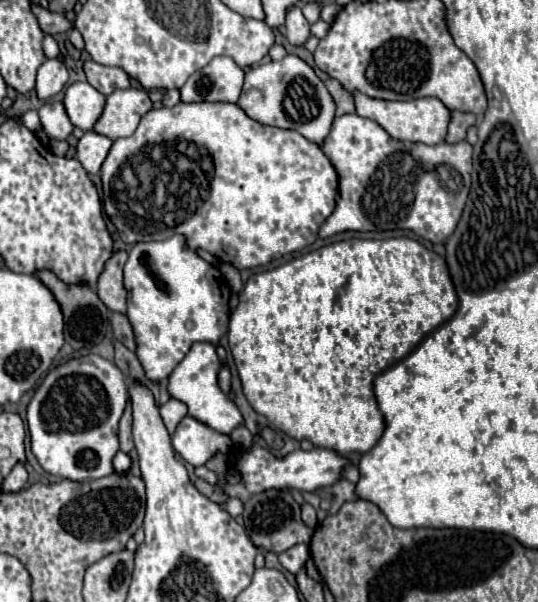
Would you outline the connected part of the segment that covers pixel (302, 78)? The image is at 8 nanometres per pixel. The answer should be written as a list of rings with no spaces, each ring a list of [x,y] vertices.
[[[285,56],[279,62],[259,64],[251,68],[245,74],[243,92],[237,104],[253,120],[269,126],[297,130],[301,136],[315,142],[317,146],[325,142],[325,136],[329,136],[329,128],[335,120],[335,102],[331,94],[327,92],[315,70],[297,56]]]

